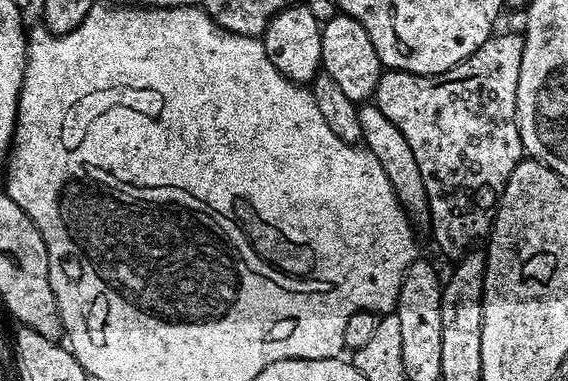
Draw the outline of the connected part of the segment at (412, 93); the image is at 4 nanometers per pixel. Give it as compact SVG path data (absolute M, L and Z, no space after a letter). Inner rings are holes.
M519 32L516 33L500 33L489 37L486 43L482 43L482 47L478 47L470 54L462 63L458 63L453 69L446 70L445 73L431 73L430 75L422 75L421 73L403 73L400 69L384 71L380 74L380 82L374 94L374 103L382 111L382 115L386 115L386 119L390 119L390 123L394 123L394 127L398 127L398 131L402 131L406 143L410 143L410 151L414 151L414 159L418 163L418 171L422 171L422 183L426 187L426 195L428 196L428 219L430 222L430 230L432 229L432 237L436 240L436 245L451 259L459 259L473 248L472 245L476 240L487 238L492 232L492 222L496 220L496 209L500 206L500 197L506 191L506 183L510 179L510 175L514 171L514 167L518 167L520 161L525 160L524 144L520 138L520 128L516 122L516 100L518 99L518 71L522 71L522 47L524 46L524 38Z

